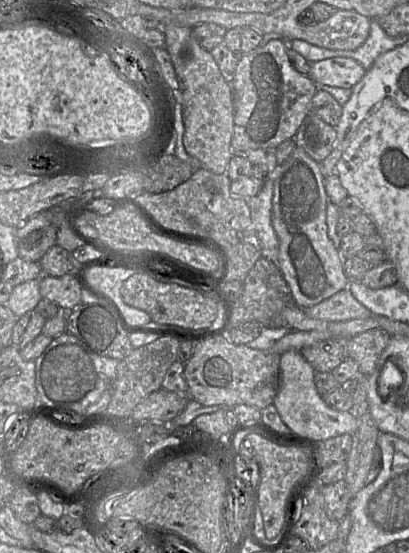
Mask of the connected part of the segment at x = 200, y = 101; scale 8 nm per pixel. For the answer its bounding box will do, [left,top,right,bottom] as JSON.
[162,24,234,174]

